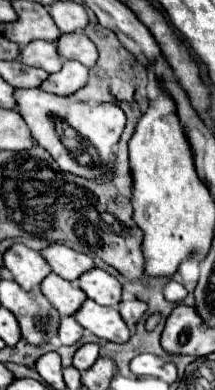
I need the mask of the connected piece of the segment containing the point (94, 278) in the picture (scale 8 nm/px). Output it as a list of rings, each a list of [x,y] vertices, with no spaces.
[[[94,268],[76,282],[90,300],[100,306],[116,306],[122,300],[122,284],[108,272]]]

